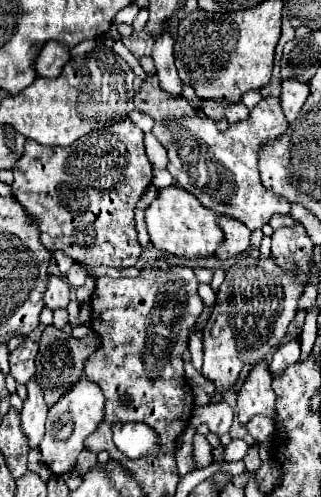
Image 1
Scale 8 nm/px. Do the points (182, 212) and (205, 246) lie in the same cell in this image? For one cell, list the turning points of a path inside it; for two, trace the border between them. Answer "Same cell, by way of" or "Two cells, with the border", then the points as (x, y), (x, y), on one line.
Same cell, by way of (198, 231)

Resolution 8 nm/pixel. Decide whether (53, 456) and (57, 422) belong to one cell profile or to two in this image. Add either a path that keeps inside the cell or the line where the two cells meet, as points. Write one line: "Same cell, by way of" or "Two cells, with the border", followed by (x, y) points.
Same cell, by way of (48, 438)

